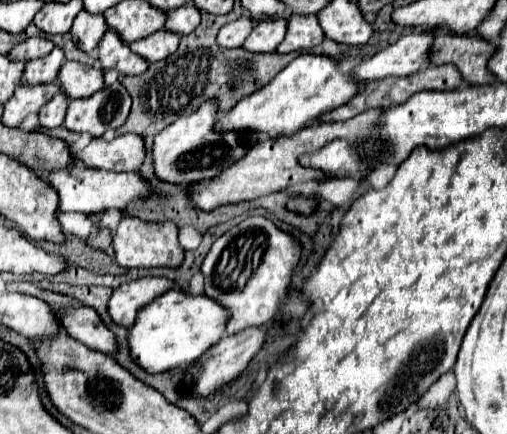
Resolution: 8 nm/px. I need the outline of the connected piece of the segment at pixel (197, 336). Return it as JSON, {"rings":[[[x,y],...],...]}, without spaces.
{"rings":[[[169,289],[139,309],[127,337],[131,361],[149,375],[195,363],[213,343],[217,343],[217,339],[221,339],[227,319],[227,311],[213,299],[205,295],[191,297],[183,291]]]}

